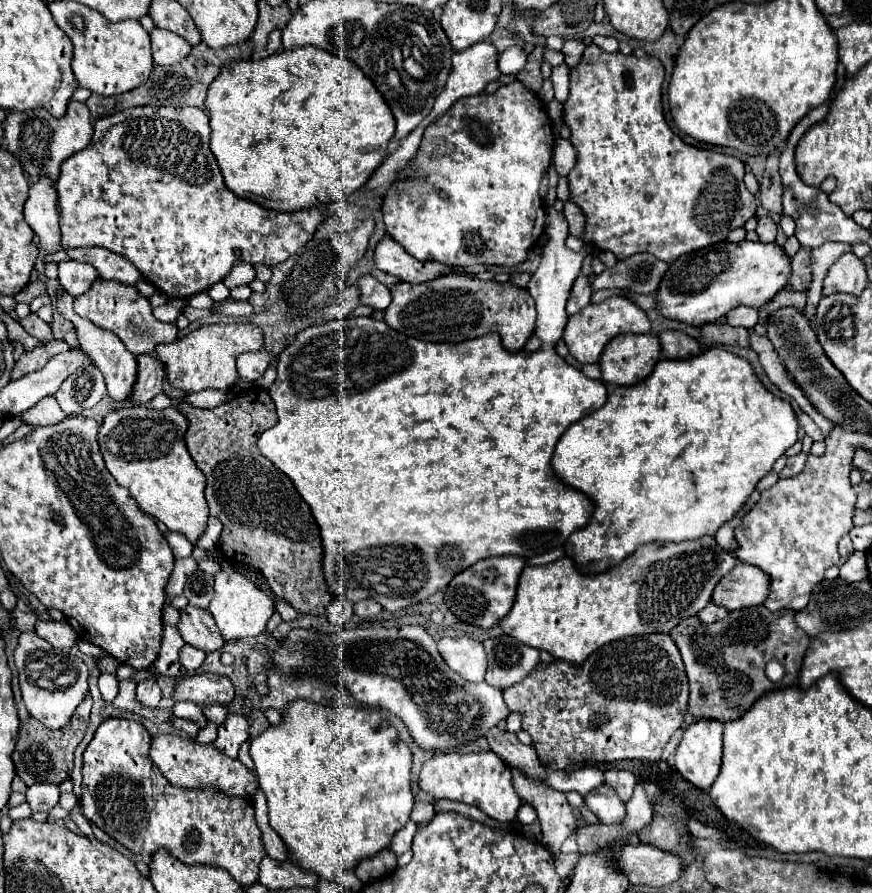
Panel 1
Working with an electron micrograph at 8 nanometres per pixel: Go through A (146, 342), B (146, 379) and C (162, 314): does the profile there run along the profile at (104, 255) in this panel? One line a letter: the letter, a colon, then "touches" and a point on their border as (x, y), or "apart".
A: touches (116, 281)
B: apart
C: apart

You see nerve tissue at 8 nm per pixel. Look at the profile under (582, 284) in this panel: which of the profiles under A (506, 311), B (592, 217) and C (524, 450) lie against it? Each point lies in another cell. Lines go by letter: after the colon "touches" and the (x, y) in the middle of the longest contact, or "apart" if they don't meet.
A: apart
B: apart
C: touches (569, 293)

